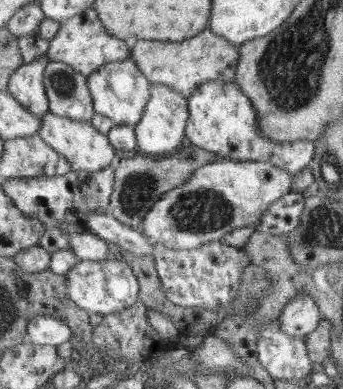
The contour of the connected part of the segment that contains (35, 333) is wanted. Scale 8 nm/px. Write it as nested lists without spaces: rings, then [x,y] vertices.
[[[51,314],[36,316],[28,325],[28,340],[33,345],[59,346],[63,342],[74,342],[73,335],[67,320],[59,320]]]

